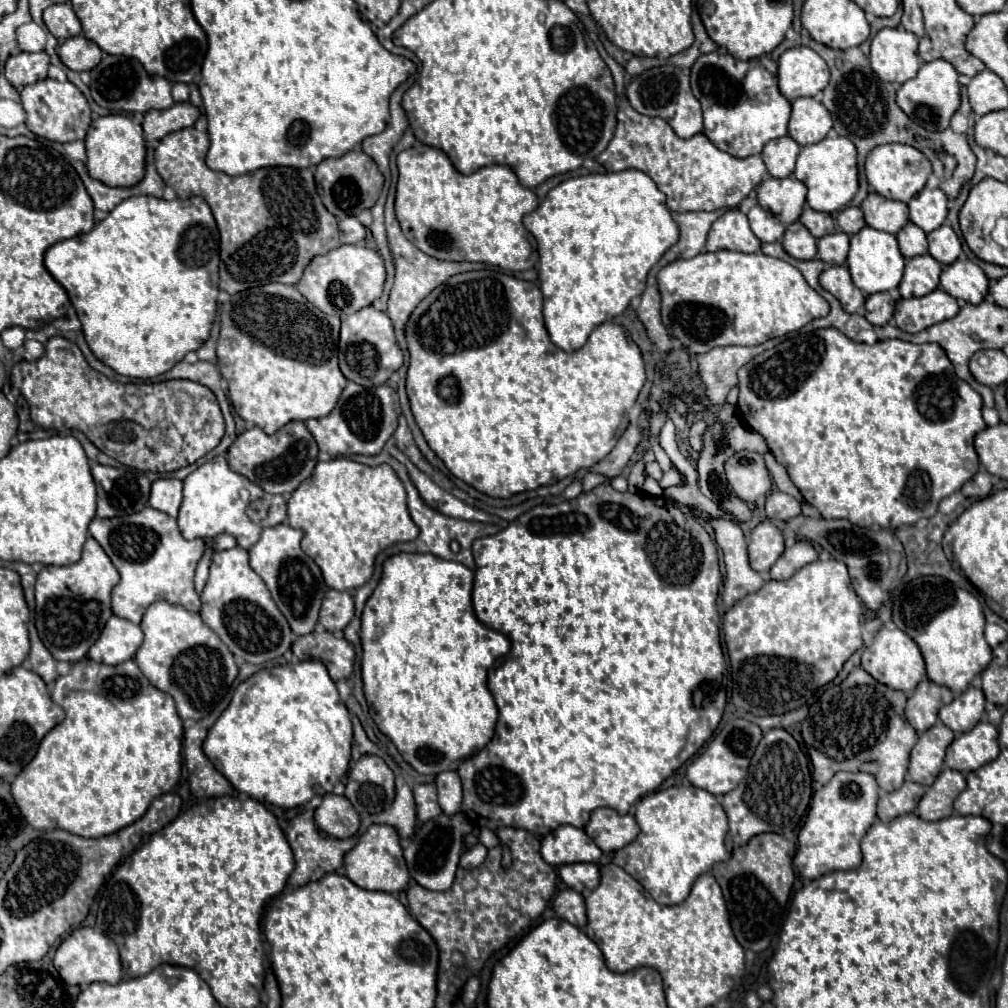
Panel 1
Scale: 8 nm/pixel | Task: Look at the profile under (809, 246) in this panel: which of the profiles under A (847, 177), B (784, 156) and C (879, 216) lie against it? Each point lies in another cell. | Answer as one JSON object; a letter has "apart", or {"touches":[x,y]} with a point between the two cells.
{"A":"apart","B":"apart","C":"apart"}

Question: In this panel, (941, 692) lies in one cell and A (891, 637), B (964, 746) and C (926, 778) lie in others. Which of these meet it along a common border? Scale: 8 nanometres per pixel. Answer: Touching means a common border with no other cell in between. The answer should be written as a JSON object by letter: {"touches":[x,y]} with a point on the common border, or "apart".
{"A":{"touches":[917,685]},"B":"apart","C":{"touches":[928,728]}}

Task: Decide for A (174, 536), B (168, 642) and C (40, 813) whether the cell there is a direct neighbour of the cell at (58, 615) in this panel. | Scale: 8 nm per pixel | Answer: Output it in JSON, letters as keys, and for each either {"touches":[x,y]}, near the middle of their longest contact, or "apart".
{"A":{"touches":[113,566]},"B":"apart","C":{"touches":[78,660]}}

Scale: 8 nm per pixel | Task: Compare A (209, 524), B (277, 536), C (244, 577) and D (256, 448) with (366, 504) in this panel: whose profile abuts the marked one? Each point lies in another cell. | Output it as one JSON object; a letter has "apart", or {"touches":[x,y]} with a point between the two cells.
{"A":{"touches":[286,509]},"B":{"touches":[307,554]},"C":"apart","D":{"touches":[306,478]}}

